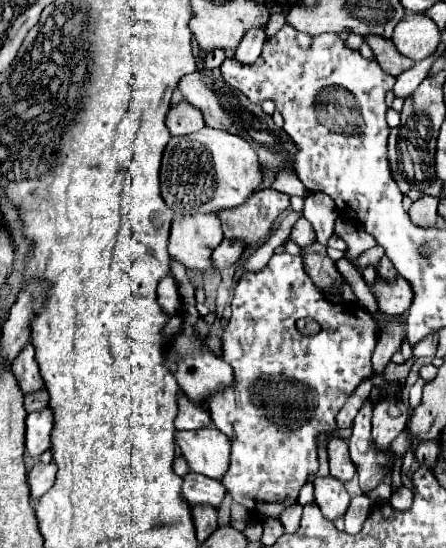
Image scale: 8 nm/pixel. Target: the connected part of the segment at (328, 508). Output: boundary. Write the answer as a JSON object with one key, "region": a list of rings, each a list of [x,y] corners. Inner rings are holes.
{"region":[[[317,477],[315,479],[315,503],[319,505],[321,513],[329,521],[337,521],[347,513],[349,507],[349,493],[345,491],[343,483],[335,477]]]}

